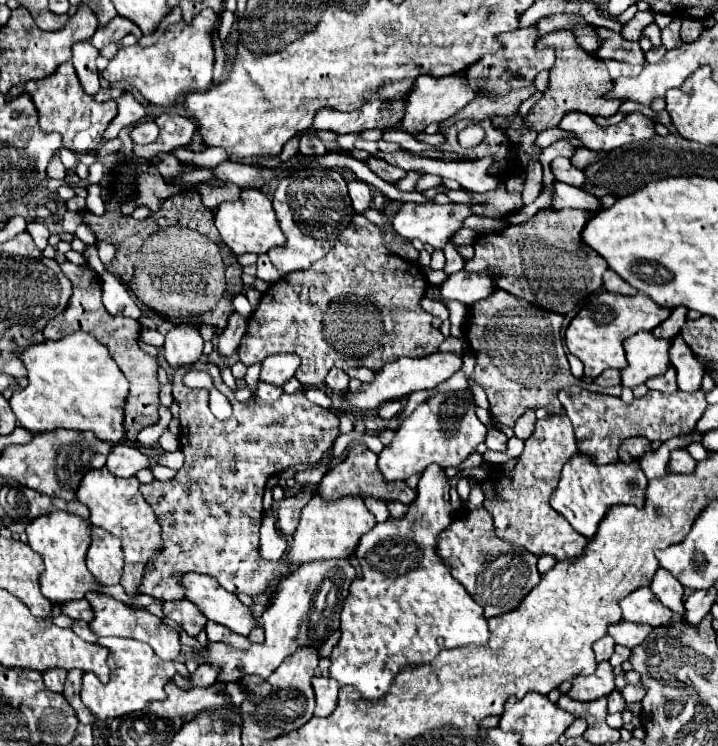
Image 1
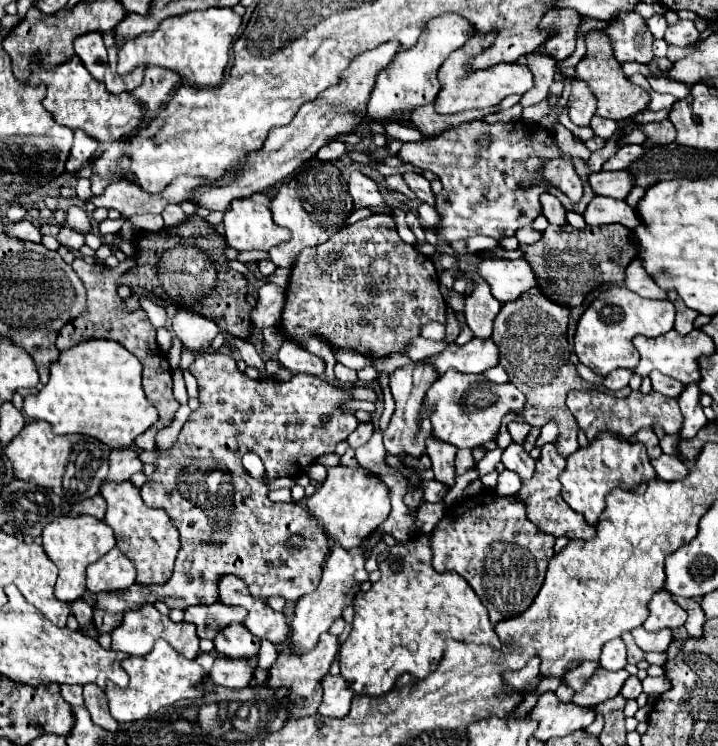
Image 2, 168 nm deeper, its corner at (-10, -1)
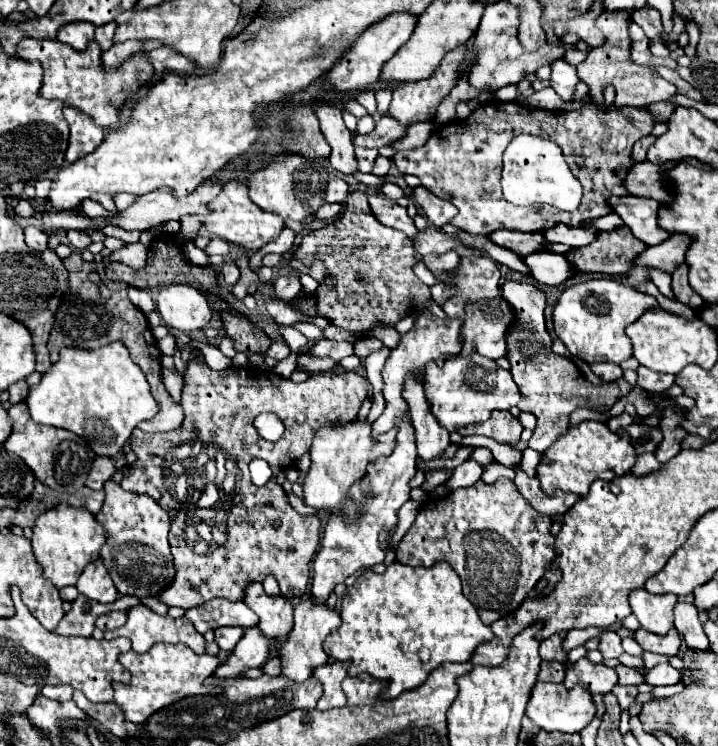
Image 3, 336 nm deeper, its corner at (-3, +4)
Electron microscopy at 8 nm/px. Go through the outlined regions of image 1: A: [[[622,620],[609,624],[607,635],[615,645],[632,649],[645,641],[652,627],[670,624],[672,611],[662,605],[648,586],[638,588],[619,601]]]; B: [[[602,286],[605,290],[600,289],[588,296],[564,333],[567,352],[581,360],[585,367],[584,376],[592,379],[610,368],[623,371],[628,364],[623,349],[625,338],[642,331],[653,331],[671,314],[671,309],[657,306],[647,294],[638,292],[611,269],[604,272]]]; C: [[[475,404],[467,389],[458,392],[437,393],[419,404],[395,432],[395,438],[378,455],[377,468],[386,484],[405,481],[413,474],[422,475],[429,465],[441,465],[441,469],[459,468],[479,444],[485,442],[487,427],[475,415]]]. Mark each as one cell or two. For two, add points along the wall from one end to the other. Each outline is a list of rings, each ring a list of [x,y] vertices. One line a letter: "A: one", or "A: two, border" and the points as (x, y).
A: two, border (622, 620), (642, 622), (651, 627)
B: two, border (605, 291), (623, 294), (634, 294), (637, 292)
C: one

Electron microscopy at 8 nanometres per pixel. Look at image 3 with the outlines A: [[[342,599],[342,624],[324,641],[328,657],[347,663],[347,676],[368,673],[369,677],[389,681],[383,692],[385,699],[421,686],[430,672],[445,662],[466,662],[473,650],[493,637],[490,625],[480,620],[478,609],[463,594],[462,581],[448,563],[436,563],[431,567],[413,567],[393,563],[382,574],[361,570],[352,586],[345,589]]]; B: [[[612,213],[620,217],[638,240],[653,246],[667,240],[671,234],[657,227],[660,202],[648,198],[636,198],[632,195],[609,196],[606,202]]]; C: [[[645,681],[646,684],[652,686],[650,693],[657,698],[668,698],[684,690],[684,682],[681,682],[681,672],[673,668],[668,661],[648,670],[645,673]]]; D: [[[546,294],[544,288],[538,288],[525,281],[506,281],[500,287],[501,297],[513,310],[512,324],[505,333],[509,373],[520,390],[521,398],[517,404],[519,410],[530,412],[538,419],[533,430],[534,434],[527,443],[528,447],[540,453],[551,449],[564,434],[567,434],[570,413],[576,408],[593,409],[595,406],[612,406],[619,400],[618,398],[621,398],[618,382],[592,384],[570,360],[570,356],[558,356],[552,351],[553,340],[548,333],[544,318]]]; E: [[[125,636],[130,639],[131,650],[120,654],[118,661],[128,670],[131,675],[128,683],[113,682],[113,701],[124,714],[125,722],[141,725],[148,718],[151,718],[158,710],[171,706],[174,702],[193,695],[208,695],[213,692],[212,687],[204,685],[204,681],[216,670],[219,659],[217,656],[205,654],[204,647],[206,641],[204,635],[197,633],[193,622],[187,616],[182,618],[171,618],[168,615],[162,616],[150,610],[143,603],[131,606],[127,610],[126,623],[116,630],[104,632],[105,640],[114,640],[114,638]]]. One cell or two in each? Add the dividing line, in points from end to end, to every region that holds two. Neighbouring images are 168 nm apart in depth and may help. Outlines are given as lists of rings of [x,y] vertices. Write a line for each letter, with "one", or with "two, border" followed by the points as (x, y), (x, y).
A: one
B: one
C: two, border (680, 681), (672, 684), (654, 685), (652, 687)
D: one
E: two, border (131, 649), (142, 652), (157, 641), (167, 644), (181, 642), (196, 653), (204, 653)

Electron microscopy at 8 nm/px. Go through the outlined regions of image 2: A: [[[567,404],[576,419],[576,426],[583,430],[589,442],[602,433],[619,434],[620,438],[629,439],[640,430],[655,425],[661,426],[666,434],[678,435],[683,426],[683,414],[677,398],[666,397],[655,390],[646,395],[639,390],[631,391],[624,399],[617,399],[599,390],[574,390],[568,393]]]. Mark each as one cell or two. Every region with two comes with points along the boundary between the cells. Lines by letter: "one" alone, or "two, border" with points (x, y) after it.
A: one

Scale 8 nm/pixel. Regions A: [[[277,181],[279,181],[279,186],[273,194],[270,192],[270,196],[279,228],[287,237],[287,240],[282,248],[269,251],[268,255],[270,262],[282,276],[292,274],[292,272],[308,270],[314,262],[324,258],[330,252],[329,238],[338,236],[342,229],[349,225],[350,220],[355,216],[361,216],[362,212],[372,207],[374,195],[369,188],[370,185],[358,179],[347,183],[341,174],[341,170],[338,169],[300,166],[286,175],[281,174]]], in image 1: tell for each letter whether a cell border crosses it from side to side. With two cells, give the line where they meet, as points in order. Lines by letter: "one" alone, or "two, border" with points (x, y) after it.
A: two, border (348, 183), (347, 192), (356, 215)

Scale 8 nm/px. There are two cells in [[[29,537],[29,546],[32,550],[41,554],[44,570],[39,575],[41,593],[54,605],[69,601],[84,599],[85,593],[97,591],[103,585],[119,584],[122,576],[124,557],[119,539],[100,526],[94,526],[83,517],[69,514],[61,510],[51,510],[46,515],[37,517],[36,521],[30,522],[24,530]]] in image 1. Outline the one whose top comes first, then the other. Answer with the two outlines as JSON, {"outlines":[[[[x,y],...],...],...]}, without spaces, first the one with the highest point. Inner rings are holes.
{"outlines":[[[[51,510],[30,522],[24,532],[29,537],[32,550],[41,554],[44,570],[39,575],[40,589],[52,604],[82,600],[85,593],[103,588],[86,566],[91,532],[88,520],[65,511]]],[[[92,523],[90,530],[90,544],[86,553],[89,573],[102,585],[119,584],[124,565],[120,540]]]]}

